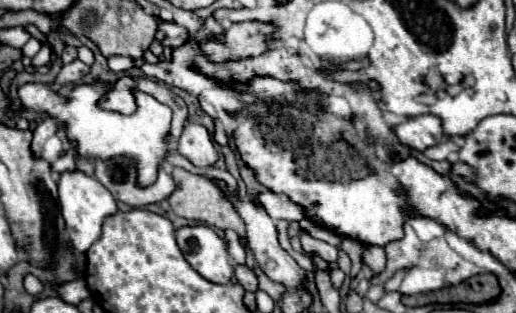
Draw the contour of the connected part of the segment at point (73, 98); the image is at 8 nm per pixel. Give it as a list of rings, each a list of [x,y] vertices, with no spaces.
[[[25,83],[17,89],[17,95],[25,107],[55,117],[59,125],[67,129],[69,141],[79,141],[77,151],[83,157],[111,159],[113,155],[133,155],[133,159],[137,159],[137,181],[141,185],[149,185],[157,179],[157,169],[163,161],[163,155],[169,149],[169,143],[165,143],[163,139],[169,133],[171,111],[167,105],[159,103],[157,99],[141,91],[135,91],[137,111],[133,115],[103,111],[97,107],[97,99],[105,95],[105,91],[109,91],[109,85],[93,83],[93,85],[77,85],[63,95],[55,95],[49,91],[47,85]]]

